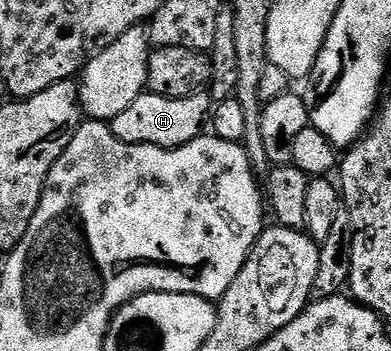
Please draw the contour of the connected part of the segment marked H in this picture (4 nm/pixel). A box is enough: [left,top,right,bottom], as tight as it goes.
[110,91,214,148]

